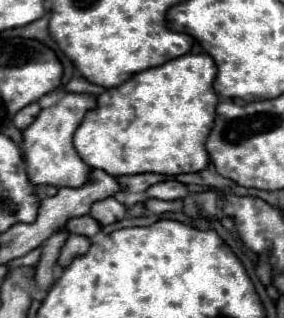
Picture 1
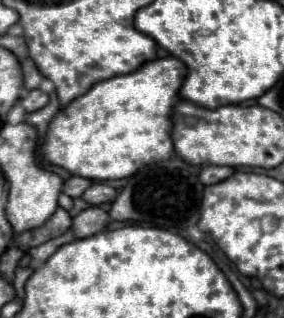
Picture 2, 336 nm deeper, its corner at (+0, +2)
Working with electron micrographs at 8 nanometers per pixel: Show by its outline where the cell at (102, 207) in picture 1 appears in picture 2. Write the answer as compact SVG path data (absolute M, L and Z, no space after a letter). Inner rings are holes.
M93 183L85 193L83 193L83 199L89 203L89 205L103 205L103 203L109 203L113 201L117 195L117 191L105 183Z

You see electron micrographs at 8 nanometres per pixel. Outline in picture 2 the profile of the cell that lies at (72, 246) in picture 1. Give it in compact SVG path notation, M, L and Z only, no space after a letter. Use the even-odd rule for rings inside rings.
M87 207L85 211L81 211L75 219L73 219L73 231L75 231L75 237L83 239L83 237L89 237L89 235L95 235L99 231L103 231L109 223L109 213L103 211L101 207Z

